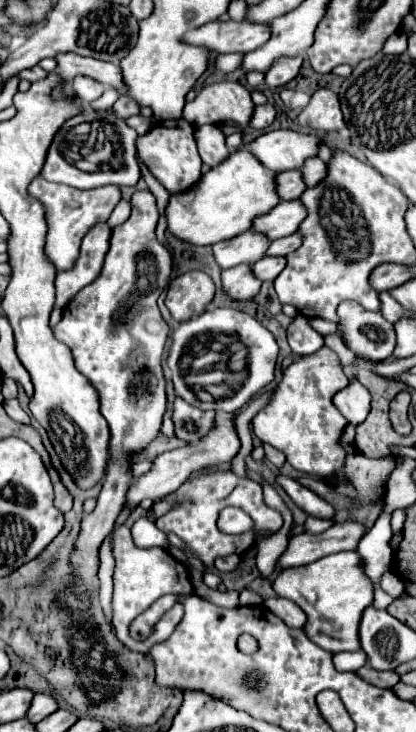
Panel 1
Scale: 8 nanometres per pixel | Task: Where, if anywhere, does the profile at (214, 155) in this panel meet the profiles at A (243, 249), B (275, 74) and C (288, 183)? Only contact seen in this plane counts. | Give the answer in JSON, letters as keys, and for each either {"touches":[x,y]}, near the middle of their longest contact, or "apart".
{"A":"apart","B":"apart","C":"apart"}

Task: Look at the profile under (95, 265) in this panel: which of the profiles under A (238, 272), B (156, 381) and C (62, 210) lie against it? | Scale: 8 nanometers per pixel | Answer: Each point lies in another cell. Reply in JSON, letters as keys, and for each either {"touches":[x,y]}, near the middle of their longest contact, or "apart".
{"A":"apart","B":{"touches":[99,272]},"C":{"touches":[79,247]}}

